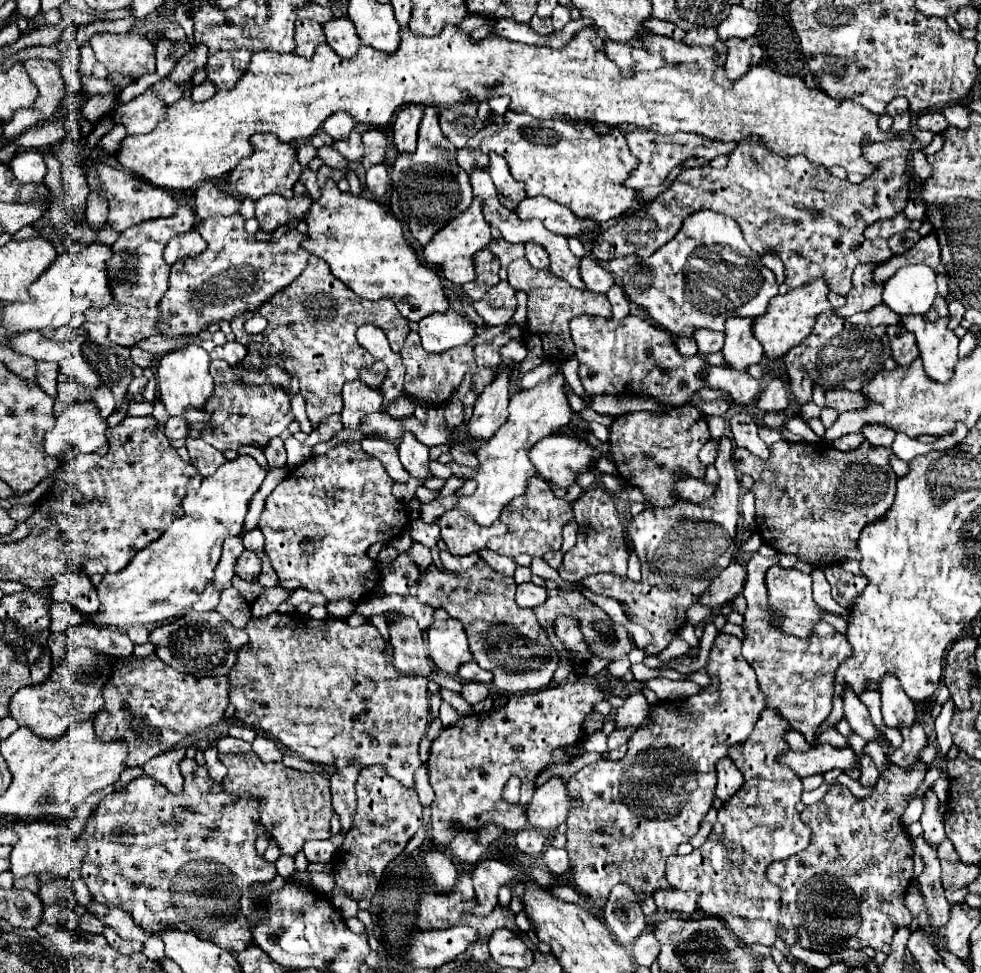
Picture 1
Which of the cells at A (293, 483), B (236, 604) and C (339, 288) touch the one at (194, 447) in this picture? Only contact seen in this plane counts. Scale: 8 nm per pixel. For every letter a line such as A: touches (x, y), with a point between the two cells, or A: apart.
A: apart
B: apart
C: apart

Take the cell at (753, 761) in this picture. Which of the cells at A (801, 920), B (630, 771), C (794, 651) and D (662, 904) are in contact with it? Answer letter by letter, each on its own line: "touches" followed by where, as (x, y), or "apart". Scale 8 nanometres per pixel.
A: touches (785, 859)
B: touches (749, 735)
C: touches (780, 715)
D: touches (692, 891)

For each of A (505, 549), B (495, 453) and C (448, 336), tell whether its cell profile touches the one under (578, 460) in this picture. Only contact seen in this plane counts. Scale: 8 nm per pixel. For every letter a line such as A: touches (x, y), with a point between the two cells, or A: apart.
A: touches (542, 477)
B: touches (532, 447)
C: apart

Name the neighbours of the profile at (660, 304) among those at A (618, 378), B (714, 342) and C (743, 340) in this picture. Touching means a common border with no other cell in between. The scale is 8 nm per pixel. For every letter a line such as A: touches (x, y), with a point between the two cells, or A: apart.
A: touches (664, 329)
B: touches (707, 330)
C: touches (736, 316)

